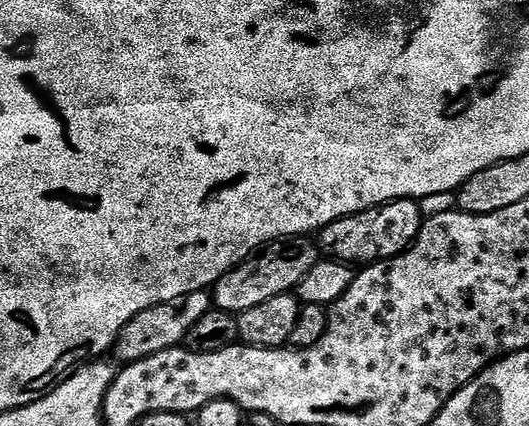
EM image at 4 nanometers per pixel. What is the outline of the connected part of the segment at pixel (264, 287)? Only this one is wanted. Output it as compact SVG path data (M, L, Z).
M292 235L288 239L277 240L259 250L253 257L230 268L228 273L224 273L212 288L212 303L217 310L228 311L237 317L243 311L256 309L256 305L264 305L264 301L272 301L272 297L280 297L293 292L304 281L308 269L316 265L320 258L320 248L313 238L305 235Z

